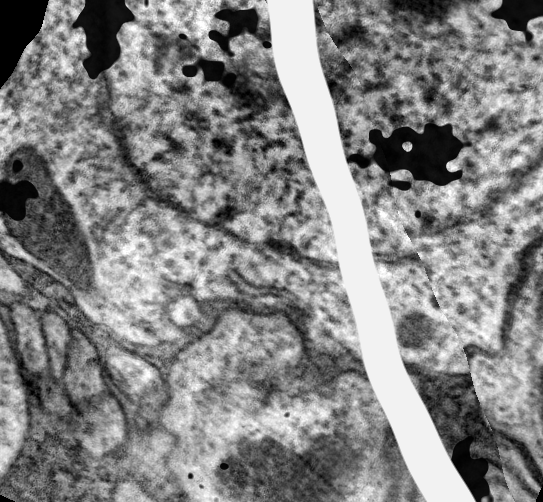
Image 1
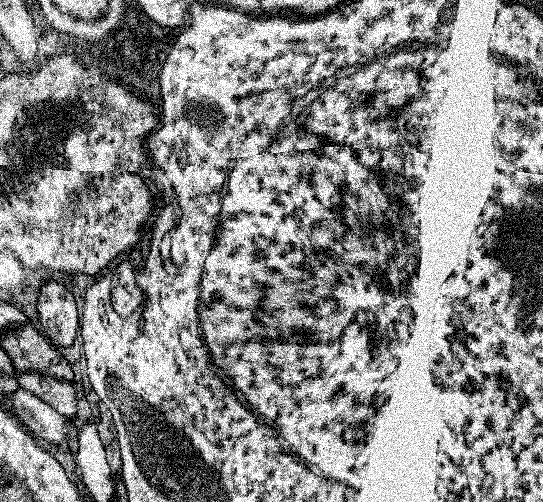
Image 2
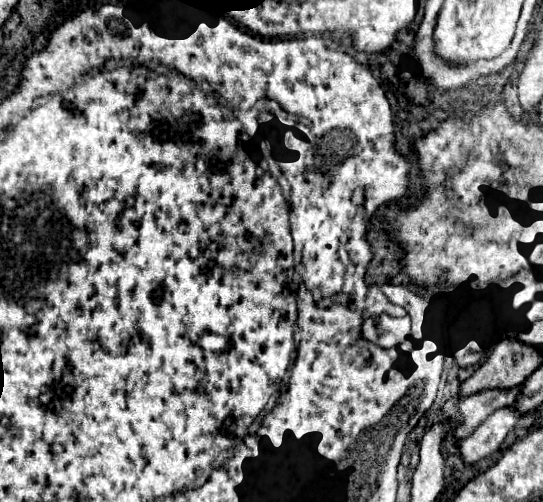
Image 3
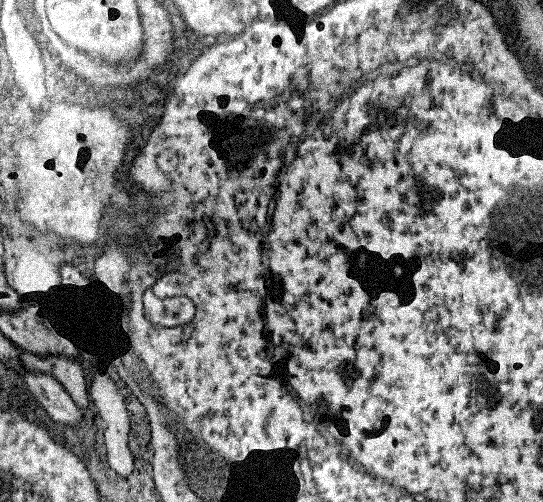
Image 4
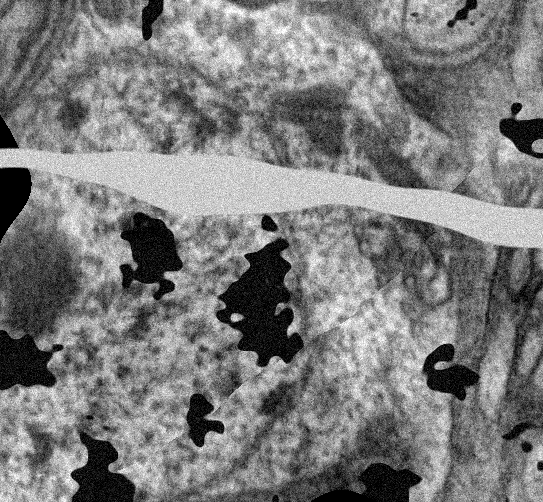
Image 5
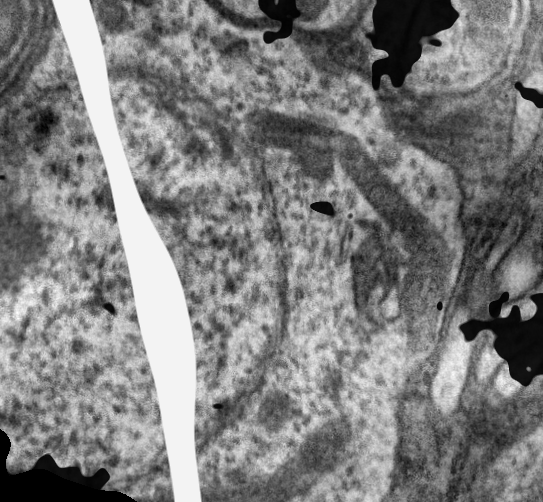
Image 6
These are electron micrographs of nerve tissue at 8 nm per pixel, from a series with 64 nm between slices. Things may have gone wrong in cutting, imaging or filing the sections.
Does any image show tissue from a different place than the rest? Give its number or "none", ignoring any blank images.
none

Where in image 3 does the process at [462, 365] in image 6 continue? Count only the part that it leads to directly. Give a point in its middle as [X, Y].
[427, 485]

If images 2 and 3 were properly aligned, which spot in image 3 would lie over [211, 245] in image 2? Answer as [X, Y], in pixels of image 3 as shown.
[297, 270]

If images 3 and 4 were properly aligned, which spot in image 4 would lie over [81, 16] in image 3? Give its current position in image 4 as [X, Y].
[485, 7]

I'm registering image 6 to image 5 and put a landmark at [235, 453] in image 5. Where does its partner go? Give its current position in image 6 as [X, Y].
[157, 460]

